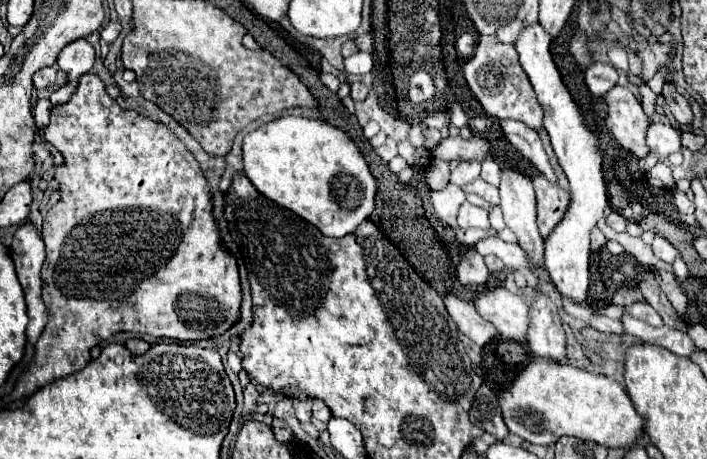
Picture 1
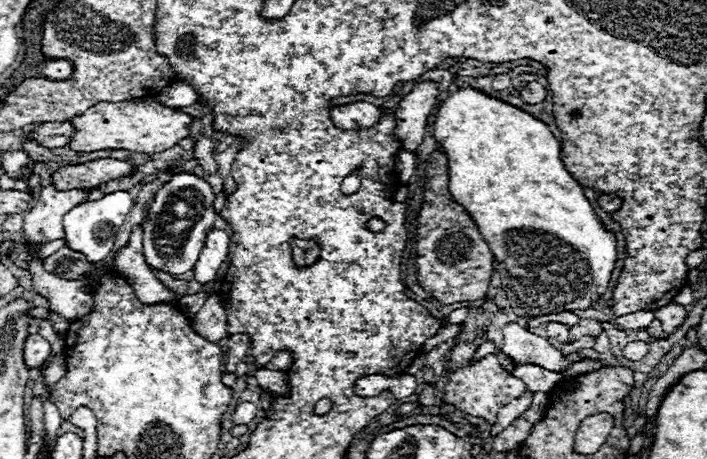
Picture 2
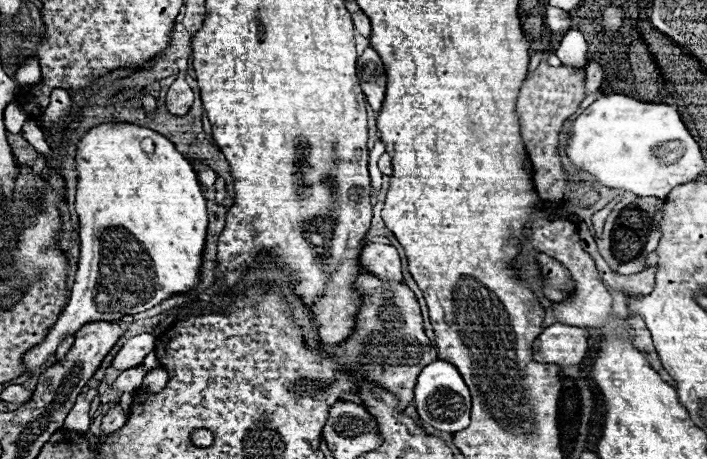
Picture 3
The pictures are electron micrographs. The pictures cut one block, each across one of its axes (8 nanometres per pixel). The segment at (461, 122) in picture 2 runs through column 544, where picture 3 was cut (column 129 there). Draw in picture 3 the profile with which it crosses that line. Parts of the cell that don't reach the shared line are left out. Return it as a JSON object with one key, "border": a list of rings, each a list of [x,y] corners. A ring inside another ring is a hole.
{"border":[[[100,124],[82,138],[76,156],[76,170],[78,190],[74,206],[80,218],[80,260],[76,282],[64,312],[50,328],[44,344],[38,344],[26,352],[24,366],[28,372],[34,372],[44,362],[48,362],[60,340],[78,332],[82,324],[88,324],[90,320],[116,322],[126,314],[138,314],[176,294],[186,294],[200,284],[208,230],[206,198],[200,194],[200,182],[192,164],[174,148],[168,138],[136,124]],[[144,138],[152,138],[156,146],[154,154],[148,154],[140,148]]]}

